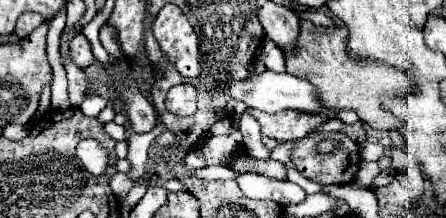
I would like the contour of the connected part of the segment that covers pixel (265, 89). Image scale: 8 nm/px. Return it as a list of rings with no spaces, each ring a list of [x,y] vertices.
[[[265,71],[259,75],[251,75],[247,79],[241,81],[229,81],[227,85],[227,93],[229,97],[243,101],[247,107],[265,111],[265,113],[277,113],[277,111],[285,111],[285,109],[295,109],[295,111],[305,111],[305,113],[321,113],[327,111],[329,117],[333,117],[331,109],[321,107],[321,101],[317,99],[317,93],[313,91],[313,85],[309,85],[309,81],[297,79],[289,73],[275,73],[275,71]]]

